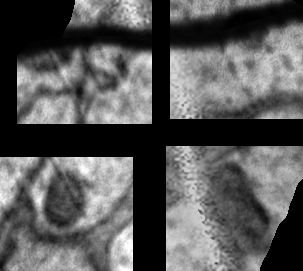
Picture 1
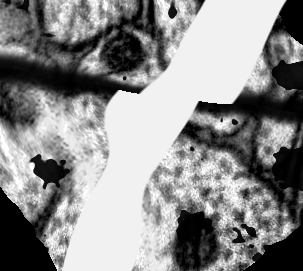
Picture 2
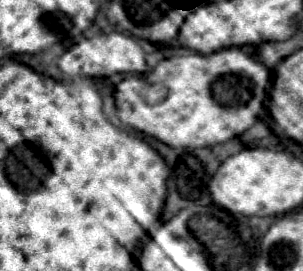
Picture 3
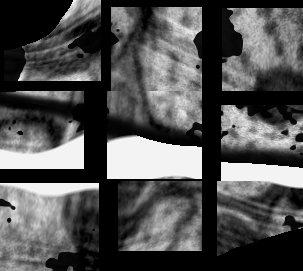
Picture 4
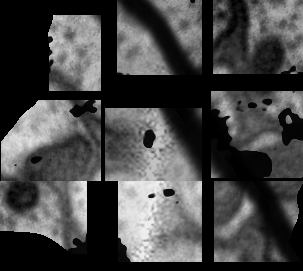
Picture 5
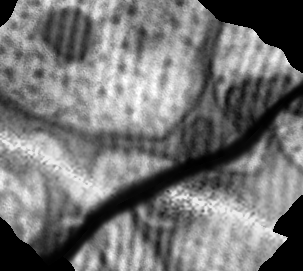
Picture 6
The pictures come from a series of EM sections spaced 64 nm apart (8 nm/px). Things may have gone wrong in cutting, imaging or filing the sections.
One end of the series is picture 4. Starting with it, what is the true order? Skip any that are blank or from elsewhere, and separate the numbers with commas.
4, 6, 2, 1, 5, 3

